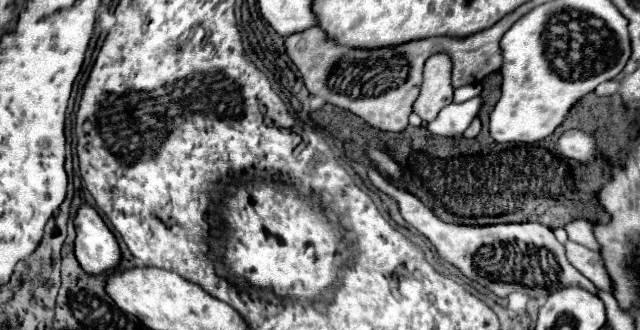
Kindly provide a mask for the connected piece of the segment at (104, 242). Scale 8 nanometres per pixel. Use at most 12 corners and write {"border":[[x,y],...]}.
{"border":[[92,206],[74,218],[76,258],[100,276],[122,260],[120,246]]}

